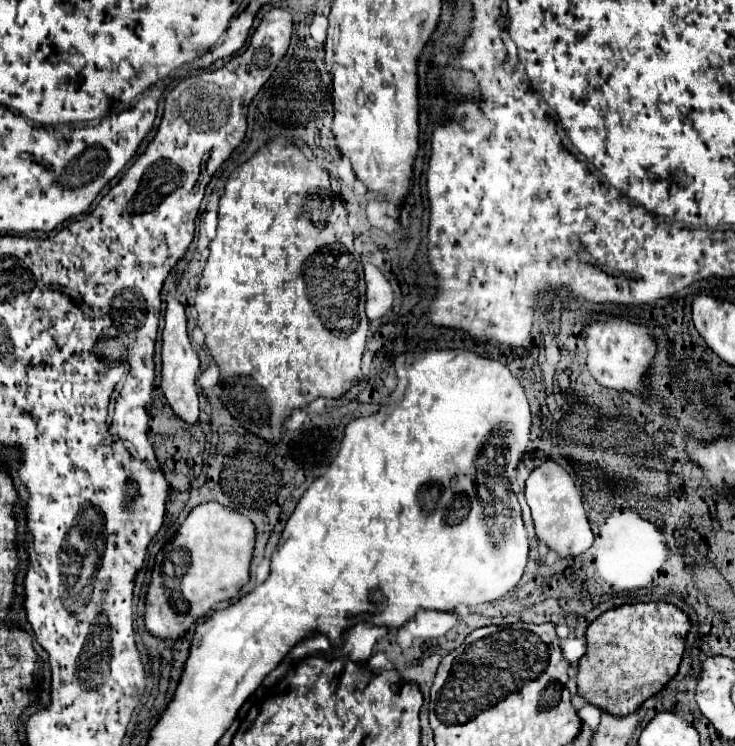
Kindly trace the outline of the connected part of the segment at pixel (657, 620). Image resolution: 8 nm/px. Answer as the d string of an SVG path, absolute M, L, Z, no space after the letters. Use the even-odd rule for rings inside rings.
M668 602L624 604L604 612L586 628L586 654L578 662L576 678L578 694L612 716L632 714L676 676L688 630L686 614Z

